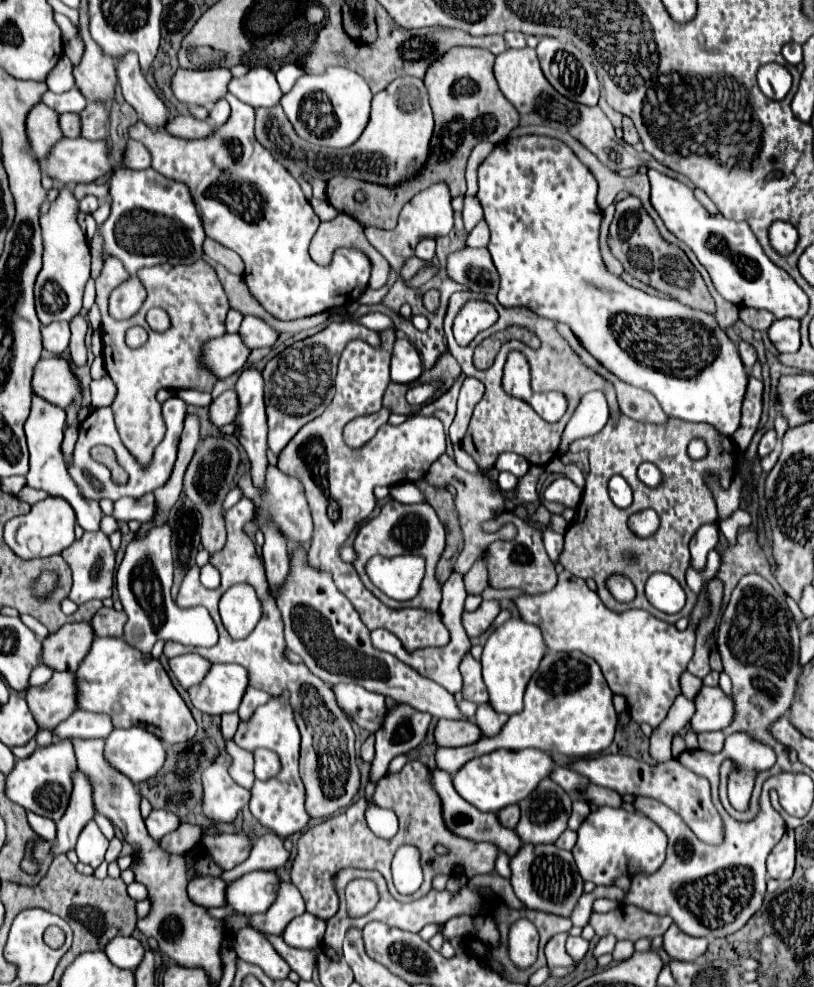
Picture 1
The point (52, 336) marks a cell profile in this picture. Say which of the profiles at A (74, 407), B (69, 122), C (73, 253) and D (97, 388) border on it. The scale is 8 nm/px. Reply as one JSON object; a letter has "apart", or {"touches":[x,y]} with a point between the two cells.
{"A":{"touches":[55,354]},"B":"apart","C":{"touches":[54,322]},"D":"apart"}

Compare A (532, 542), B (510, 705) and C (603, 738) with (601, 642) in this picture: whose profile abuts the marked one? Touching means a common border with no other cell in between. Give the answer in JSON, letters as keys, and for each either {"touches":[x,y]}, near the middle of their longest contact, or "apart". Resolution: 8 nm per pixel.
{"A":{"touches":[546,591]},"B":{"touches":[539,629]},"C":{"touches":[593,659]}}

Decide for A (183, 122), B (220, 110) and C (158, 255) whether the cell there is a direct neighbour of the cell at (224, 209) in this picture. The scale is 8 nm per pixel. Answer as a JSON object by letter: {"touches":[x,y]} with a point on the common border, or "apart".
{"A":{"touches":[190,139]},"B":{"touches":[229,114]},"C":{"touches":[190,194]}}

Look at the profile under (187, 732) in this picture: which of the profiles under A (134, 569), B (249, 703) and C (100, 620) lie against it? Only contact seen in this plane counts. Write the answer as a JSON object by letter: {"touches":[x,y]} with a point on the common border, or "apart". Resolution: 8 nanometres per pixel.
{"A":{"touches":[133,646]},"B":"apart","C":{"touches":[110,636]}}

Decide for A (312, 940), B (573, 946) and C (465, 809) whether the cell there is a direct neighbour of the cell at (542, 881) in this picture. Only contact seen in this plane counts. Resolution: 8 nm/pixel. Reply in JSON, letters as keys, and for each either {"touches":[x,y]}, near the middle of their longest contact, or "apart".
{"A":"apart","B":"apart","C":{"touches":[517,851]}}

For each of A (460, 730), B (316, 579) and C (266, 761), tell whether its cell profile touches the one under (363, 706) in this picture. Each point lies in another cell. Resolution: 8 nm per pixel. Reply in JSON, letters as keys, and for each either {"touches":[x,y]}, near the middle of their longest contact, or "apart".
{"A":"apart","B":{"touches":[364,688]},"C":"apart"}

